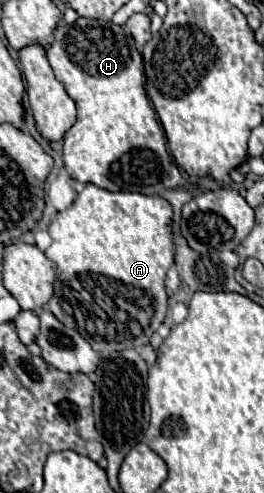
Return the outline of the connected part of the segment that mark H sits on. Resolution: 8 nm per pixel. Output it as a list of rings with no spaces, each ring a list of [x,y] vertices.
[[[76,19],[72,25],[60,21],[58,27],[54,29],[54,41],[50,43],[50,47],[46,49],[46,55],[48,55],[48,61],[50,61],[50,67],[54,69],[54,75],[58,81],[64,83],[66,87],[66,93],[72,97],[72,101],[76,103],[76,109],[78,109],[78,115],[76,115],[76,123],[64,133],[64,169],[68,171],[68,175],[80,183],[94,183],[96,187],[102,187],[106,191],[134,191],[134,193],[142,193],[142,195],[160,195],[164,189],[174,189],[174,187],[180,187],[184,185],[184,179],[178,171],[178,167],[172,163],[172,157],[166,149],[166,135],[164,135],[164,129],[162,125],[158,123],[156,119],[156,111],[152,109],[150,101],[148,101],[148,95],[144,91],[144,63],[142,63],[142,55],[140,51],[136,49],[134,45],[134,39],[130,37],[130,33],[126,33],[124,27],[120,25],[114,25],[114,23],[106,23],[106,25],[100,25],[96,19]]]

